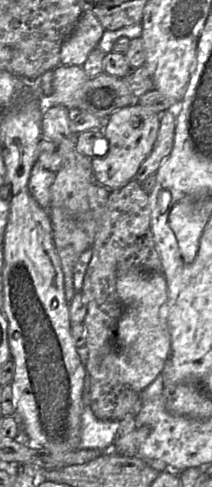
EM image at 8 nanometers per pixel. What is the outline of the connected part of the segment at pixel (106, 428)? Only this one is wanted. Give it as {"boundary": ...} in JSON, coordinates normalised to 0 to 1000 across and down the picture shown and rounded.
{"boundary":[[[410,762],[387,823],[377,918],[481,926],[519,924],[542,903],[561,864],[472,862],[434,846],[425,834],[425,772]]]}

